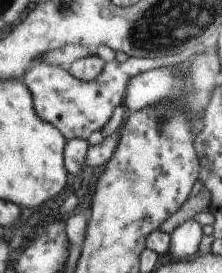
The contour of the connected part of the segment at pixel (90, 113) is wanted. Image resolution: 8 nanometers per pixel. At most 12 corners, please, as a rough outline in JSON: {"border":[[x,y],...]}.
{"border":[[161,59],[105,62],[91,82],[38,61],[21,81],[33,112],[66,141],[100,132],[131,78],[183,63]]}

